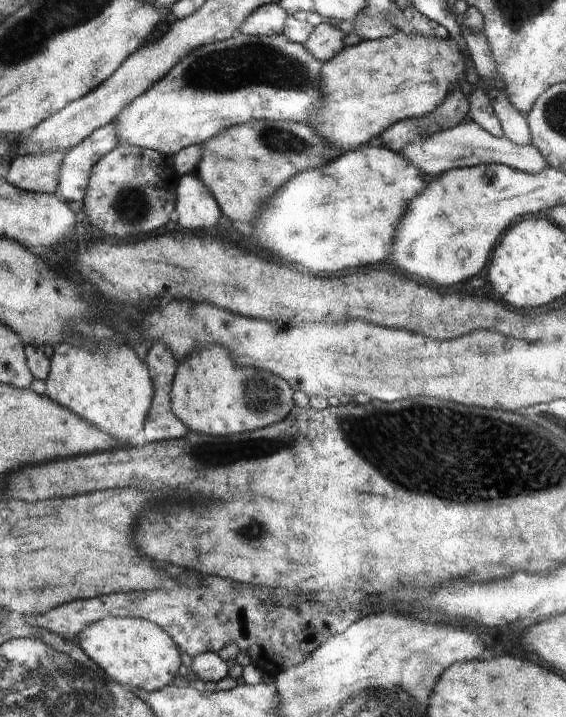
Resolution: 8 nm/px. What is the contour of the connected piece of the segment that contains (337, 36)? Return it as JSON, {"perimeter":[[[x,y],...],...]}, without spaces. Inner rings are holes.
{"perimeter":[[[322,22],[313,28],[310,37],[303,43],[308,48],[309,54],[321,60],[322,63],[330,61],[335,55],[340,53],[346,46],[344,39],[346,35],[338,28],[334,28],[335,22]]]}

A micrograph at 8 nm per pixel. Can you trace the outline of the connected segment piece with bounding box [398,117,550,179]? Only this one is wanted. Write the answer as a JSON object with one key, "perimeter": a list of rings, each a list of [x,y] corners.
{"perimeter":[[[466,117],[466,120],[455,128],[436,131],[422,141],[403,147],[398,154],[428,174],[430,179],[454,168],[487,163],[501,163],[531,174],[539,174],[550,167],[533,145],[517,146],[510,143],[505,137],[496,138],[469,117]]]}

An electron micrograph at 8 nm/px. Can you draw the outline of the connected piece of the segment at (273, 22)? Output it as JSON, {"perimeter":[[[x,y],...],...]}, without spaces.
{"perimeter":[[[276,3],[254,10],[241,26],[240,33],[253,36],[280,35],[288,21],[288,12]]]}

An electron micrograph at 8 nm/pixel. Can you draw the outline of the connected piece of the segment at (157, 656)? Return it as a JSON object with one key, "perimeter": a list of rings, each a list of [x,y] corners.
{"perimeter":[[[109,617],[82,632],[80,646],[115,682],[134,690],[160,691],[172,685],[182,668],[182,652],[156,622],[141,617]]]}

